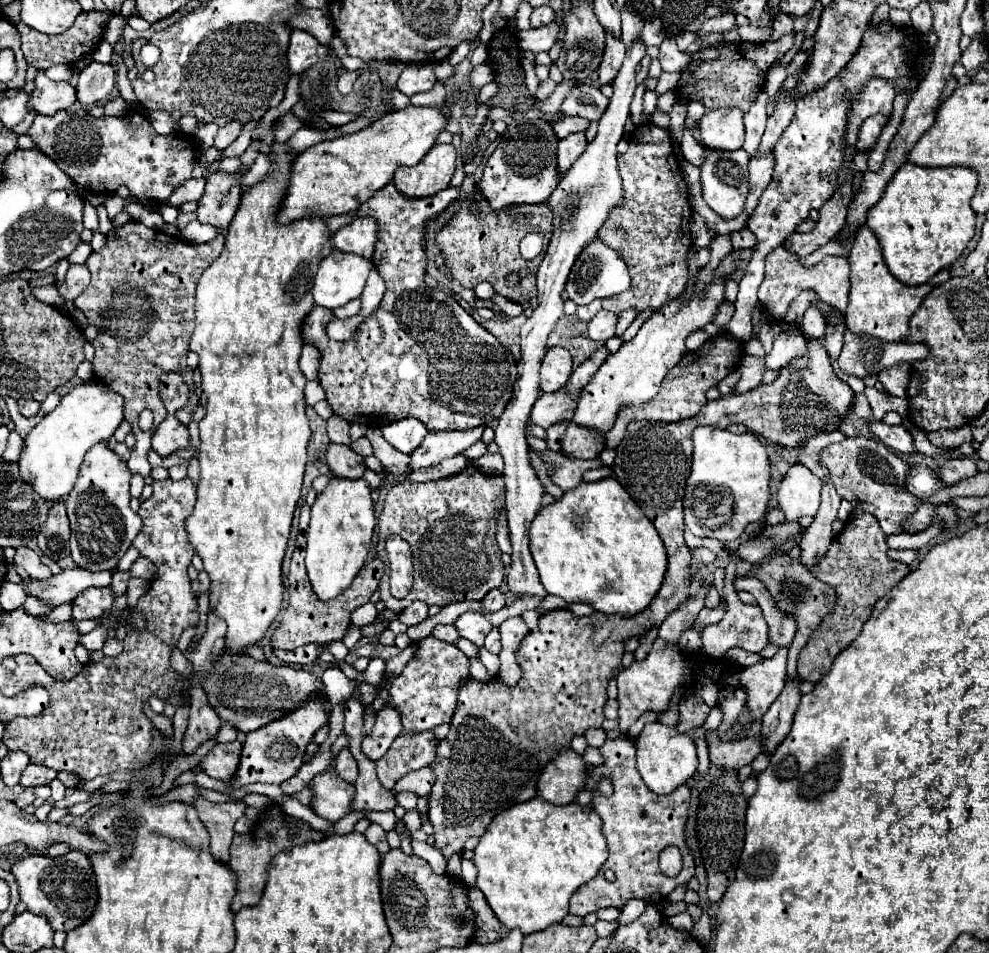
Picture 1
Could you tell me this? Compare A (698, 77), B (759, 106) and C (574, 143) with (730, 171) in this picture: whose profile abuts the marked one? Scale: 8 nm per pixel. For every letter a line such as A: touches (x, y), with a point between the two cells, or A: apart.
A: apart
B: touches (746, 151)
C: apart

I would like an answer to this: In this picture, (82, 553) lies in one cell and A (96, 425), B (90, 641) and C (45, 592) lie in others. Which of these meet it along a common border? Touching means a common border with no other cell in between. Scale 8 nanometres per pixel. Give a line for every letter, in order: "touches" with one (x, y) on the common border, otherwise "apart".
A: touches (81, 465)
B: apart
C: touches (91, 569)

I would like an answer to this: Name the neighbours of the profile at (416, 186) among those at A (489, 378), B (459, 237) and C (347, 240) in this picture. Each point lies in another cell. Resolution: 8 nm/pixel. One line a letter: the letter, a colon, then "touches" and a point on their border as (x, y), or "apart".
A: touches (416, 196)
B: apart
C: apart

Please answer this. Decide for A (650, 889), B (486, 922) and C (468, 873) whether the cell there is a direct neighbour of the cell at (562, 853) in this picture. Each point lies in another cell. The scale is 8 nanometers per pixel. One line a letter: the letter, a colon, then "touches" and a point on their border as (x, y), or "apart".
A: touches (602, 864)
B: touches (489, 906)
C: touches (476, 871)

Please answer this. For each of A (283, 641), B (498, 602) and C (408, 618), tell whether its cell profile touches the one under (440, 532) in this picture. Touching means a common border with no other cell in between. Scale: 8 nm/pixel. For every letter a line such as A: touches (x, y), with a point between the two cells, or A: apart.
A: touches (380, 578)
B: touches (488, 591)
C: touches (414, 601)

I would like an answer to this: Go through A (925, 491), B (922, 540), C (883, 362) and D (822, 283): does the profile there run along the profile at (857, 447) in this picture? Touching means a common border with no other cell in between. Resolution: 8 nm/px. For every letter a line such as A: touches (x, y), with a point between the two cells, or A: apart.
A: touches (908, 488)
B: touches (896, 533)
C: apart
D: apart

